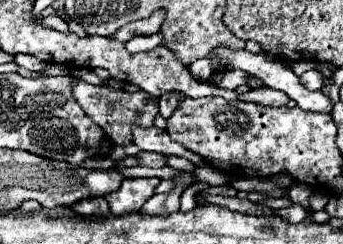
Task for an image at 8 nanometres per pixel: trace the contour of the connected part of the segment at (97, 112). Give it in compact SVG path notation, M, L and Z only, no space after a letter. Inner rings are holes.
M77 79L77 85L73 85L73 95L75 95L77 103L83 107L83 111L99 127L103 127L103 131L115 145L129 145L133 141L131 129L133 127L153 127L153 121L159 115L157 99L149 97L149 93L145 93L145 91L129 93L125 89L113 89L113 87L105 87L105 85L97 87L97 85L89 85L89 83Z

